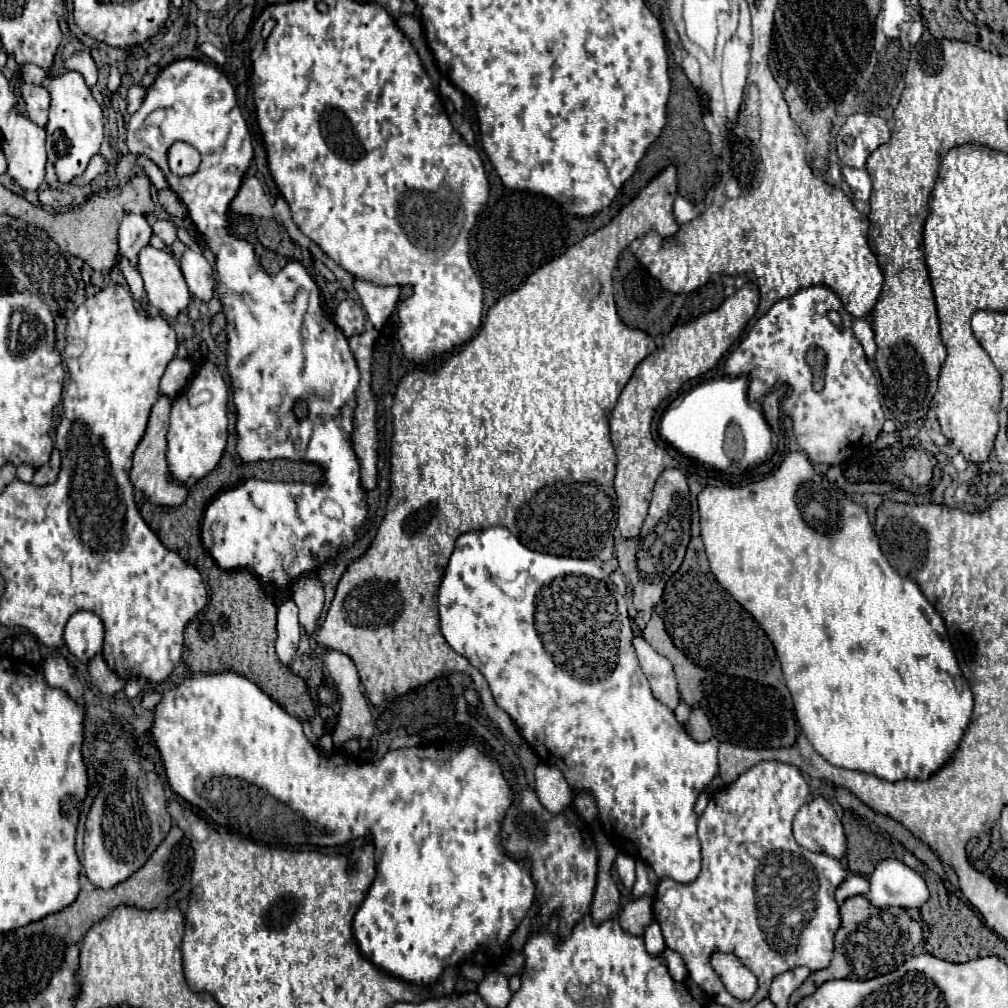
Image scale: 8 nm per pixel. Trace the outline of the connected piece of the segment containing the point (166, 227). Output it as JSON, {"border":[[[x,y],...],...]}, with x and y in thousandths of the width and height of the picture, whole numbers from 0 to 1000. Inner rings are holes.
{"border":[[[157,217],[153,223],[151,223],[153,231],[165,241],[165,243],[171,243],[175,239],[175,221],[173,219],[167,219],[167,217]]]}

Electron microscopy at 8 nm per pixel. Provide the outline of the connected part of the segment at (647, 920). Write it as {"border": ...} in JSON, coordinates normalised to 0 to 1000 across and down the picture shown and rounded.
{"border":[[[639,888],[631,894],[625,894],[615,904],[615,918],[621,926],[639,928],[641,920],[647,916],[647,890]]]}

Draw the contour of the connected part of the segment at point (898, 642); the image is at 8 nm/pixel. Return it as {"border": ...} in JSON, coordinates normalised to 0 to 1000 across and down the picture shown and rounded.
{"border":[[[782,449],[774,463],[762,471],[756,477],[736,481],[736,483],[700,483],[692,491],[692,505],[694,505],[694,523],[696,523],[696,537],[700,541],[700,551],[704,564],[708,572],[714,576],[714,580],[730,592],[730,596],[756,620],[764,636],[768,638],[768,644],[772,648],[772,654],[776,658],[776,666],[780,670],[780,680],[784,684],[790,713],[800,727],[804,739],[827,761],[847,763],[855,767],[865,767],[869,771],[875,771],[879,775],[893,775],[893,773],[919,773],[921,769],[929,767],[940,753],[946,749],[950,735],[956,729],[956,723],[962,717],[966,695],[964,686],[954,672],[954,666],[948,658],[944,640],[940,636],[940,628],[937,622],[935,612],[929,608],[929,604],[921,598],[921,594],[915,590],[911,580],[901,574],[893,572],[881,559],[881,555],[875,551],[873,541],[869,537],[865,519],[861,515],[861,509],[857,503],[841,497],[837,489],[825,489],[819,487],[815,481],[815,473],[808,467],[806,459],[798,449]]]}

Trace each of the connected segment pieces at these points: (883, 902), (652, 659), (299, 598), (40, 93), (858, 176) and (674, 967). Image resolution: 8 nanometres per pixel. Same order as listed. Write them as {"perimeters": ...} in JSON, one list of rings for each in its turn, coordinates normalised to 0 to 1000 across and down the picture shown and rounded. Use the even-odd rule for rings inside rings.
{"perimeters":[[[[877,852],[863,868],[861,894],[869,900],[913,900],[921,892],[917,872],[891,852]]],[[[629,630],[627,638],[629,638],[631,650],[633,650],[635,662],[637,662],[639,670],[645,676],[645,682],[647,682],[649,691],[657,699],[661,699],[663,703],[669,705],[671,699],[675,697],[675,691],[673,691],[673,682],[671,682],[667,658],[661,652],[653,650],[635,630]]],[[[313,566],[313,572],[298,572],[298,576],[292,576],[290,578],[290,592],[298,604],[298,620],[302,622],[304,630],[310,630],[313,624],[315,612],[319,608],[319,602],[321,602],[321,578],[315,574],[315,566]]],[[[24,80],[16,82],[16,88],[20,92],[20,96],[24,98],[24,106],[26,106],[26,112],[28,116],[44,126],[46,120],[48,120],[48,106],[50,106],[50,94],[44,86],[40,84],[26,84]]],[[[835,166],[835,176],[843,184],[847,197],[849,199],[861,199],[865,191],[865,180],[859,172],[859,168],[845,168],[845,166]]],[[[661,941],[661,943],[659,943],[659,955],[661,955],[661,959],[663,959],[665,969],[667,969],[671,975],[679,975],[679,973],[681,973],[683,965],[681,965],[681,959],[679,959],[679,955],[677,955],[677,949],[675,949],[671,943]]]]}

